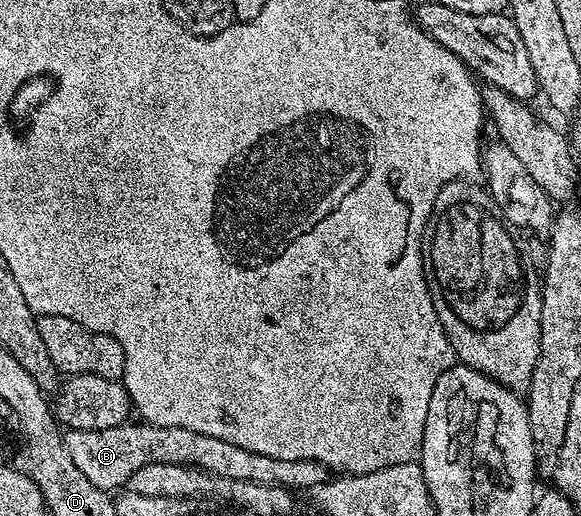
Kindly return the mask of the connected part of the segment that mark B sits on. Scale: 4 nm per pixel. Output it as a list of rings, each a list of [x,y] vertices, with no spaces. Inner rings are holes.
[[[127,421],[112,429],[99,431],[67,430],[63,434],[63,443],[68,449],[68,455],[72,457],[73,464],[102,491],[117,492],[125,486],[132,473],[140,469],[140,465],[153,463],[195,467],[207,471],[220,481],[232,479],[248,481],[256,485],[285,487],[292,493],[306,490],[309,492],[325,483],[328,478],[326,464],[318,459],[280,461],[280,457],[264,457],[260,453],[252,453],[252,449],[240,449],[240,445],[232,445],[232,441],[223,441],[220,437],[208,437],[208,433],[196,433],[192,429],[179,427],[157,427],[154,423],[145,421],[134,422]]]

